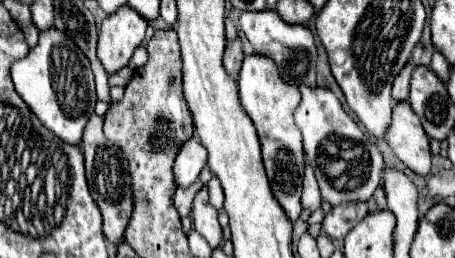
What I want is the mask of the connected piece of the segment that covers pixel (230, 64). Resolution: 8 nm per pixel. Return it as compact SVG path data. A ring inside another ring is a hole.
M240 38L226 42L226 52L224 52L224 68L226 68L226 72L228 72L230 76L238 78L242 58L244 58L244 50L242 50L242 42L240 42Z

